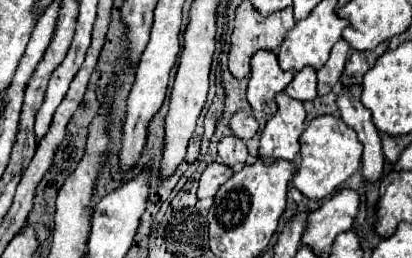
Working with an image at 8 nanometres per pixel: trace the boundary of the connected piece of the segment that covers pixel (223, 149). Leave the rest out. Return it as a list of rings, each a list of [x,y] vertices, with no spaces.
[[[226,135],[218,143],[218,155],[220,155],[222,163],[230,165],[234,171],[240,171],[240,167],[246,163],[248,149],[246,149],[246,143],[240,137]]]

